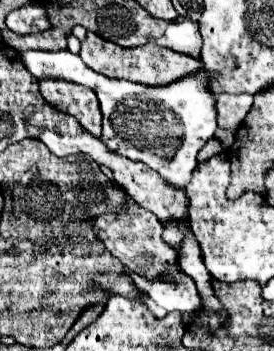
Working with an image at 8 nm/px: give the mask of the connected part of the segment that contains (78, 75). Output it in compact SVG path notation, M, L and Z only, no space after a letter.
M29 50L21 54L25 68L35 78L61 78L91 88L103 112L101 142L115 154L137 160L157 170L173 186L185 188L197 166L197 154L217 130L215 96L209 90L209 74L205 70L181 78L169 86L143 86L125 80L111 80L91 70L79 56L69 50L43 52Z

